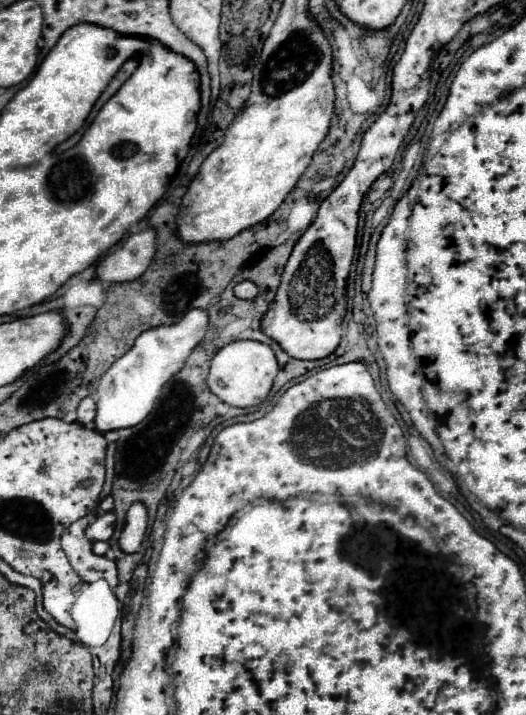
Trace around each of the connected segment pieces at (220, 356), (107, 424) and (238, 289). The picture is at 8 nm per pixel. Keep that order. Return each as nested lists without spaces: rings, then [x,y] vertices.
[[[236,340],[216,352],[208,374],[208,388],[212,390],[212,394],[216,394],[222,402],[230,406],[236,408],[258,406],[268,398],[278,370],[280,370],[278,360],[268,344],[256,340]]]
[[[194,308],[184,314],[184,318],[172,326],[158,326],[152,330],[142,332],[134,346],[118,358],[112,368],[100,378],[98,384],[98,404],[96,404],[96,430],[98,432],[108,432],[108,430],[120,430],[120,428],[130,428],[142,422],[162,386],[184,366],[184,360],[188,354],[196,348],[196,344],[204,338],[208,326],[208,312]]]
[[[244,280],[244,282],[240,282],[240,284],[236,284],[236,286],[234,286],[234,294],[236,294],[236,298],[252,300],[252,298],[256,298],[258,288],[256,288],[256,284],[254,284],[254,282]]]

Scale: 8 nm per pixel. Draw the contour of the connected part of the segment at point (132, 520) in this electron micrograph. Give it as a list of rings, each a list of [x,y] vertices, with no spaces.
[[[140,502],[132,504],[126,514],[126,526],[120,536],[120,548],[124,552],[138,552],[148,526],[148,508]]]

